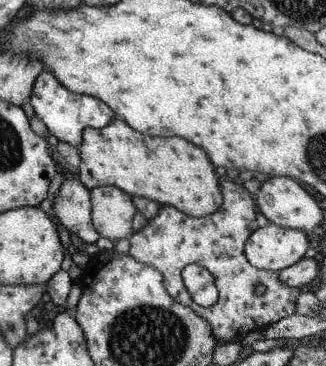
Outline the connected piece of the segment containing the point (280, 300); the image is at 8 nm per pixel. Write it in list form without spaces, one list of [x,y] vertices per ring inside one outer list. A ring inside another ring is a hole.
[[[219,178],[219,187],[223,196],[222,204],[215,213],[205,217],[191,217],[176,207],[161,206],[146,226],[128,238],[129,255],[138,262],[157,268],[163,276],[168,294],[204,317],[212,327],[218,343],[240,342],[249,332],[263,330],[294,314],[296,299],[304,291],[281,283],[278,272],[259,269],[250,264],[245,255],[245,244],[250,234],[258,228],[255,200],[238,180]],[[192,263],[205,266],[215,278],[219,297],[212,306],[196,304],[194,297],[187,291],[185,271],[186,266]],[[259,283],[267,288],[260,296],[254,292]]]

